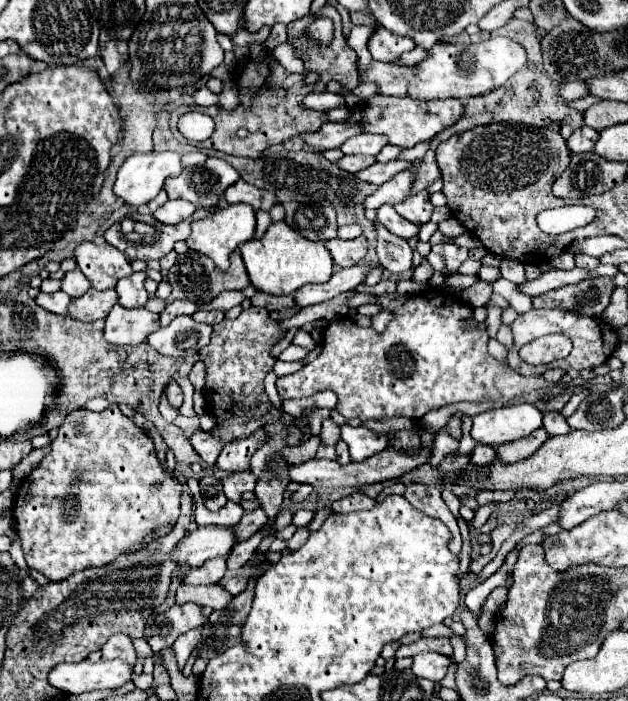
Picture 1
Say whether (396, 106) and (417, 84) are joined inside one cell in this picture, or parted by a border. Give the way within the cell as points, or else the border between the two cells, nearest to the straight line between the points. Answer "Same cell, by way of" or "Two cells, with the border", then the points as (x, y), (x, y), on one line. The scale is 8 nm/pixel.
Two cells, with the border (380, 94), (383, 94), (384, 96), (395, 97), (411, 96), (422, 100), (443, 100), (450, 98), (457, 98), (462, 100)

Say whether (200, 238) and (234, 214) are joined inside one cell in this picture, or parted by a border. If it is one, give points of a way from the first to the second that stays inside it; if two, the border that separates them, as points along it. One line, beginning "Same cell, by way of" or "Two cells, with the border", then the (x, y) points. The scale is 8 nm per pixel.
Same cell, by way of (221, 235)

